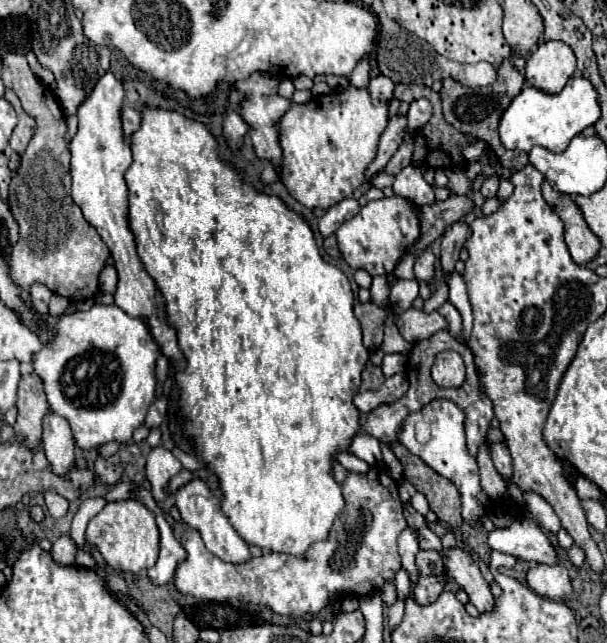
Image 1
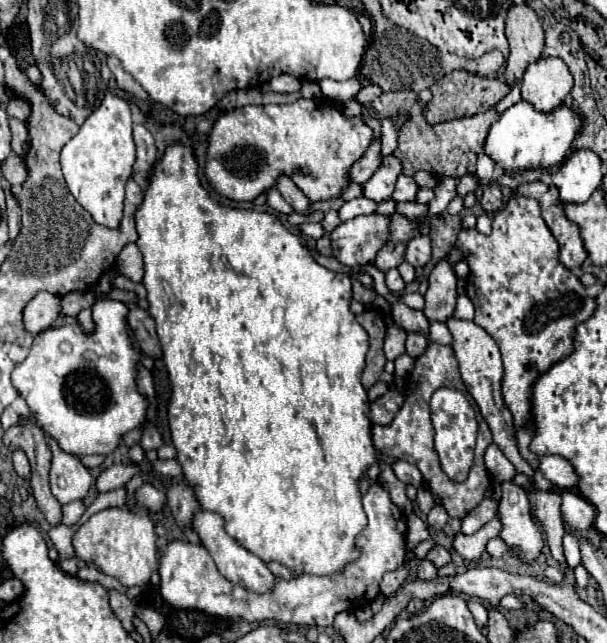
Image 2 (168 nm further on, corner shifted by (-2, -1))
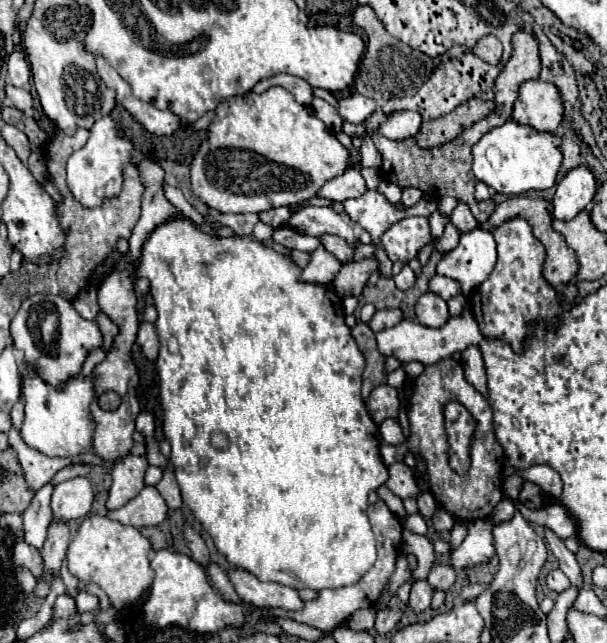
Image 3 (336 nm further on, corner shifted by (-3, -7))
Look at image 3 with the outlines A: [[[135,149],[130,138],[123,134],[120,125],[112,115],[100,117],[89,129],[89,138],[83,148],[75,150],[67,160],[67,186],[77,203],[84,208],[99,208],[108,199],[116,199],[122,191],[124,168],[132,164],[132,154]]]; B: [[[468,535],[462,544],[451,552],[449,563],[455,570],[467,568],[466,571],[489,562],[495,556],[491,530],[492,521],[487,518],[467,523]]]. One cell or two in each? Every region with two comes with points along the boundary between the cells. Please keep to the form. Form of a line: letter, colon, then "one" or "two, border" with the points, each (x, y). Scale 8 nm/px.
A: one
B: one

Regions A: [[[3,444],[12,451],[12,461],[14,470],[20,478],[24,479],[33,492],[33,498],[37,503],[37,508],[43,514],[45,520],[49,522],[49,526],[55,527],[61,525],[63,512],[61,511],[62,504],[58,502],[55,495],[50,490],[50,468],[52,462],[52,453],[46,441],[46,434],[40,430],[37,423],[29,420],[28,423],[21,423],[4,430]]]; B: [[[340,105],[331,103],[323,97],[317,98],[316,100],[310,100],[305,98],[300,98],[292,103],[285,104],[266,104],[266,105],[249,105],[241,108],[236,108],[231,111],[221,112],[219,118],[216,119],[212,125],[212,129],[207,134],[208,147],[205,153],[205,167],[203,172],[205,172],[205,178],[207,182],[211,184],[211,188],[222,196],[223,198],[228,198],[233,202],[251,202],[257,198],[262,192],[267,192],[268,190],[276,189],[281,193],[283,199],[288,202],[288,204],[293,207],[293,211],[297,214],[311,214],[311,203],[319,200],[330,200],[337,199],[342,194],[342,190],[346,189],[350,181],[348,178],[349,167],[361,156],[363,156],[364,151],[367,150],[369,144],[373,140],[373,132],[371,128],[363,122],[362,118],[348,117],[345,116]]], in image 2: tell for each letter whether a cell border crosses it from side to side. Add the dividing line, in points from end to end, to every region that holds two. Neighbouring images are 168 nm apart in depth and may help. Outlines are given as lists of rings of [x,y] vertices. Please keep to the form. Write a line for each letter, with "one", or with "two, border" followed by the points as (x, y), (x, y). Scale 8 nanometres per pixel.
A: two, border (11, 450), (18, 447), (26, 455), (30, 470), (27, 482)
B: two, border (276, 188), (277, 180), (282, 175), (286, 175), (312, 201)

